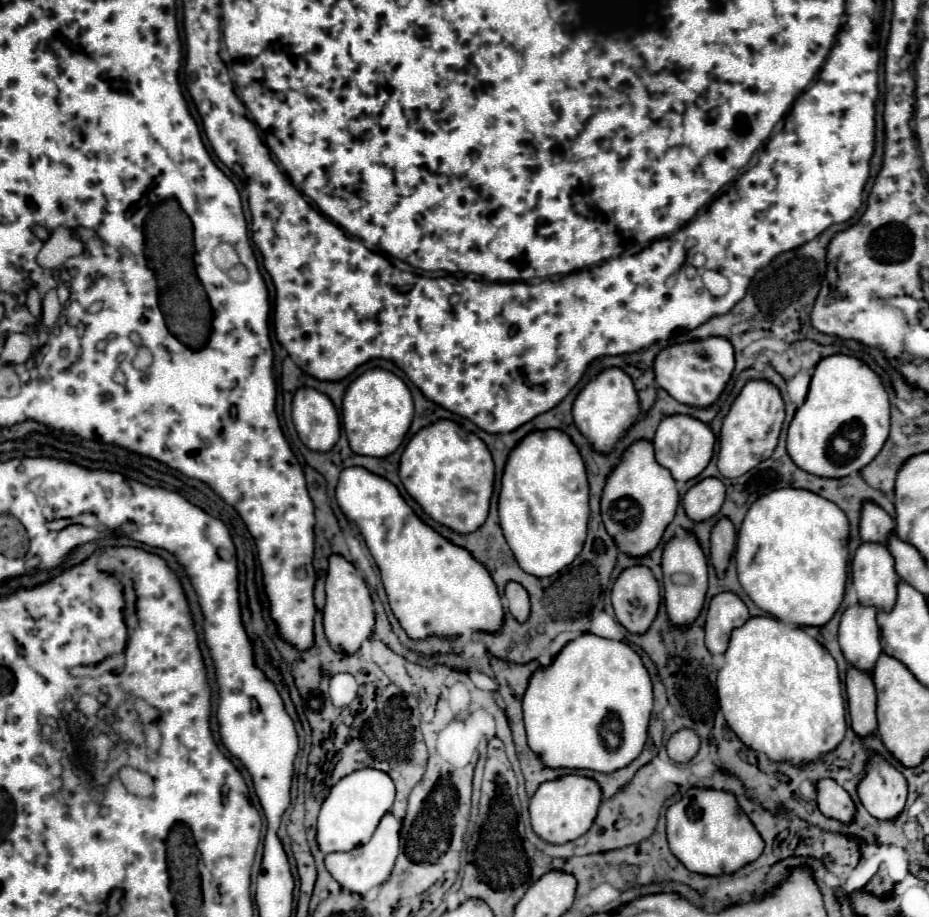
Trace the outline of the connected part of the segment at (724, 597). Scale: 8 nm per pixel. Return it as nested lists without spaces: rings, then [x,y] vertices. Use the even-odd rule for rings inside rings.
[[[720,593],[712,597],[706,615],[706,647],[712,655],[726,651],[732,629],[750,619],[748,607],[734,593]]]

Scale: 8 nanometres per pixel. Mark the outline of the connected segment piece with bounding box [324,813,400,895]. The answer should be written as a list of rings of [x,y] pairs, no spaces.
[[[386,813],[376,827],[372,839],[366,845],[360,845],[348,853],[330,853],[324,857],[324,865],[328,873],[340,883],[342,889],[348,889],[350,893],[366,893],[372,887],[384,883],[394,867],[394,861],[400,853],[400,823],[392,813]]]

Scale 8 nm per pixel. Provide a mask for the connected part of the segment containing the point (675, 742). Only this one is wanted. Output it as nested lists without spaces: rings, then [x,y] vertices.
[[[682,729],[678,733],[674,733],[666,745],[668,755],[672,761],[676,763],[688,763],[700,749],[700,739],[694,731],[690,729]]]

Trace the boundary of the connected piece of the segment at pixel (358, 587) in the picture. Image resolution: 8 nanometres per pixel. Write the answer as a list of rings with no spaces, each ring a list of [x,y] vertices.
[[[332,555],[326,575],[326,607],[324,607],[324,633],[334,651],[354,655],[362,641],[374,633],[374,605],[364,579],[354,565],[340,555]]]

